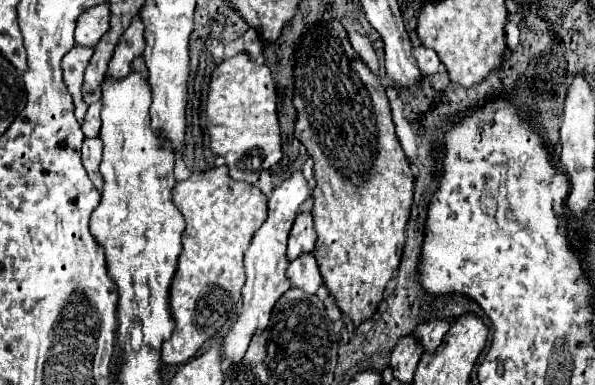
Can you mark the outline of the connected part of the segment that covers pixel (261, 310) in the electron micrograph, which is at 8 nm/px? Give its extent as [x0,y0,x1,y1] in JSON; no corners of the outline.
[221,170,311,362]

